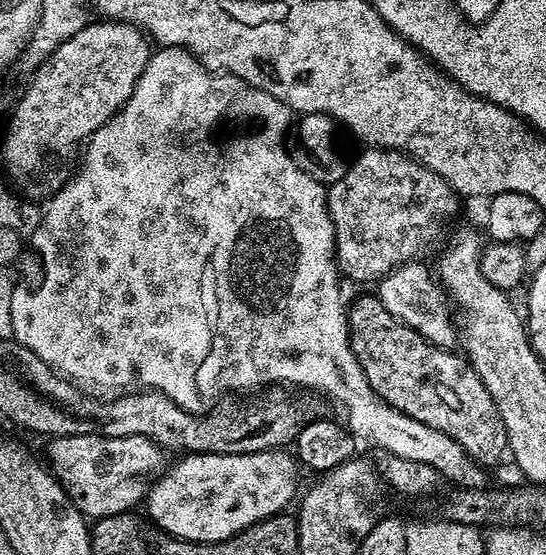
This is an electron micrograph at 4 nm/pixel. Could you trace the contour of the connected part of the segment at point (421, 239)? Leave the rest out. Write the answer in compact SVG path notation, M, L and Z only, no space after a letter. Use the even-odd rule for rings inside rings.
M373 146L367 147L362 151L366 152L360 153L359 156L355 158L354 164L352 160L352 163L347 167L344 178L334 180L333 183L329 185L326 194L326 205L330 211L332 226L334 227L334 255L336 257L338 271L345 279L347 276L348 279L355 280L358 284L366 284L369 280L378 282L402 264L407 264L410 261L417 261L419 258L422 258L420 256L424 255L425 252L441 238L442 231L446 228L446 223L457 214L458 203L460 203L458 193L448 186L448 182L444 182L444 178L440 178L435 172L430 172L420 161L413 160L413 158L407 156L406 153L392 152L388 148L376 148Z

